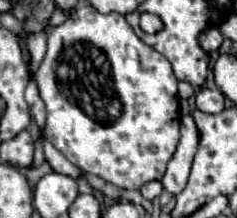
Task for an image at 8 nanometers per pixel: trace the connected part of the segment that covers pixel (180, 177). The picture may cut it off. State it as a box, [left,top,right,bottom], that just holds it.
[161,115,199,195]

